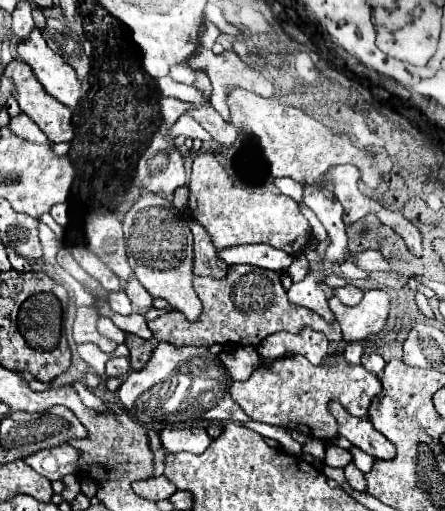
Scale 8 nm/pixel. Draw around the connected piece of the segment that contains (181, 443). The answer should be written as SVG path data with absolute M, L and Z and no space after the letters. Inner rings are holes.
M166 427L160 433L162 447L168 453L178 453L178 451L190 451L190 453L204 453L210 443L214 441L206 429L202 427Z

